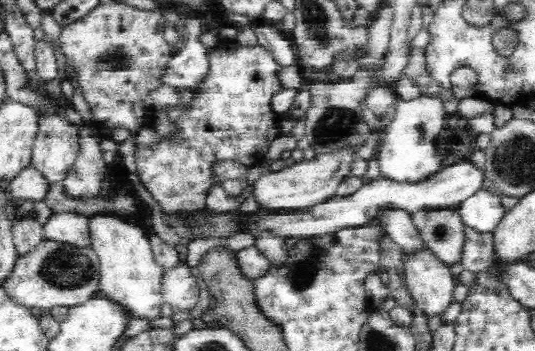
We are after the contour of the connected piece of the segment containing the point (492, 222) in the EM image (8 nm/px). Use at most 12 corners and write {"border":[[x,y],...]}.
{"border":[[490,189],[461,202],[461,223],[477,233],[493,233],[505,212]]}

